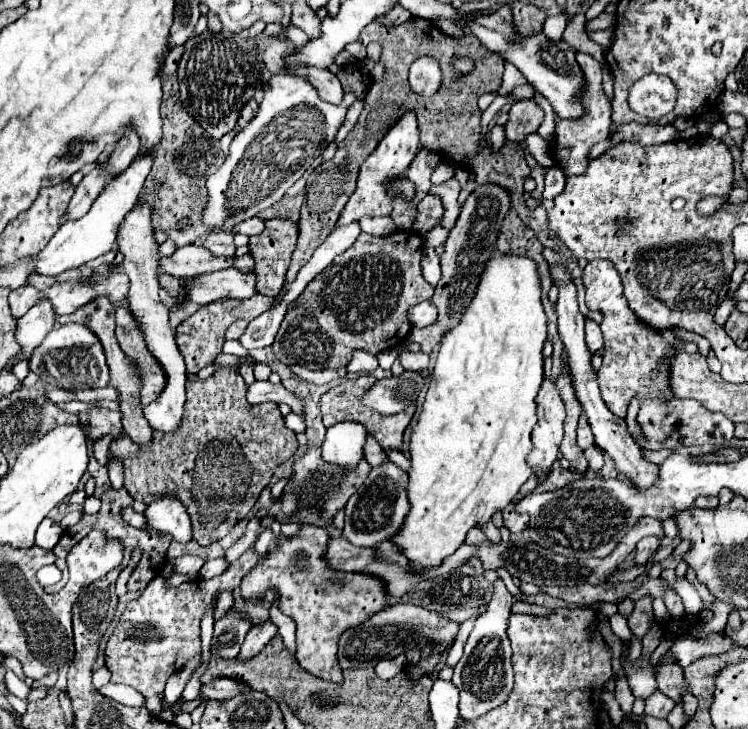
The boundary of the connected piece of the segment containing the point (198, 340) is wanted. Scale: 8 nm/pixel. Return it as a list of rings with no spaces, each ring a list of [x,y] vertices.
[[[254,293],[249,299],[220,299],[200,307],[194,315],[190,315],[186,321],[182,321],[176,329],[176,343],[178,343],[178,349],[184,357],[184,361],[186,361],[188,373],[196,375],[200,369],[210,365],[216,359],[216,355],[222,353],[224,333],[233,322],[237,320],[250,322],[262,315],[264,311],[268,311],[272,307],[272,303],[274,303],[274,297],[266,297],[260,293]]]

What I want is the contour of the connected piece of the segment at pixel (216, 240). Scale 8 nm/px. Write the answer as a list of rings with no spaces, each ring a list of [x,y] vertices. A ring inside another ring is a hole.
[[[210,233],[208,239],[204,241],[204,245],[218,257],[236,257],[236,245],[232,241],[232,235],[230,233]]]

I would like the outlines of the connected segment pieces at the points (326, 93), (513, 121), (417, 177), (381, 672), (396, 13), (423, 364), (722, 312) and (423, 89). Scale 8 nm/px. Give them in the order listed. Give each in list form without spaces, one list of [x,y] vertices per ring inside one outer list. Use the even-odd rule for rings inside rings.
[[[300,67],[300,69],[296,69],[294,73],[308,77],[308,79],[316,85],[318,95],[320,95],[324,101],[328,101],[328,103],[332,103],[332,105],[340,105],[340,103],[342,103],[344,89],[342,89],[342,85],[340,85],[340,79],[338,79],[334,73],[330,73],[330,71],[326,71],[326,69],[316,69],[316,67]]]
[[[534,97],[522,99],[512,103],[506,123],[506,139],[508,141],[522,141],[528,133],[538,131],[544,121],[544,111],[536,103]]]
[[[420,147],[418,155],[414,157],[414,161],[410,163],[408,173],[406,173],[406,177],[416,183],[418,197],[424,197],[426,191],[430,189],[430,175],[438,165],[440,165],[440,155],[426,147]]]
[[[398,655],[394,659],[386,659],[386,661],[380,661],[376,665],[376,675],[380,679],[392,679],[394,675],[398,675],[402,669],[406,667],[406,655]]]
[[[394,7],[388,15],[386,15],[386,21],[390,23],[390,25],[400,25],[400,23],[404,23],[406,19],[410,19],[412,15],[410,15],[410,11],[404,11],[404,7]]]
[[[406,351],[406,353],[400,355],[400,361],[402,361],[402,367],[406,371],[424,371],[424,369],[428,369],[428,355],[422,353],[422,351],[420,353]]]
[[[726,295],[726,299],[720,303],[714,319],[716,319],[718,325],[726,325],[726,319],[728,319],[728,317],[730,317],[730,295]]]
[[[418,57],[410,67],[410,87],[422,97],[432,97],[442,85],[442,71],[436,57]]]

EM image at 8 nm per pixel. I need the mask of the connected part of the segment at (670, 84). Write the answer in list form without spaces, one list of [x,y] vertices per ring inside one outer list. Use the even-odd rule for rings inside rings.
[[[650,73],[637,80],[632,87],[635,89],[629,92],[628,105],[634,113],[658,121],[674,111],[678,89],[670,77]]]

